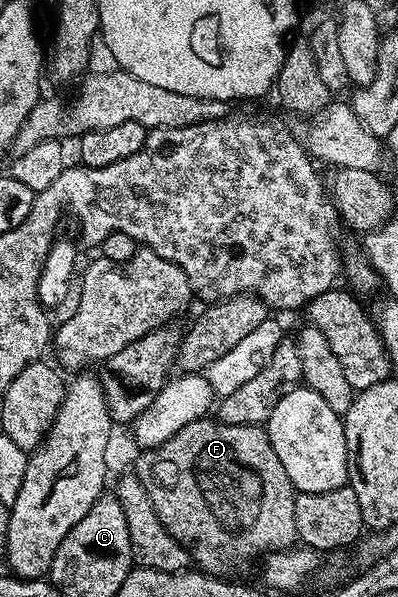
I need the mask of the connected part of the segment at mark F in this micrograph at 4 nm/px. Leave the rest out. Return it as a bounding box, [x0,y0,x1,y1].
[135,419,297,579]

